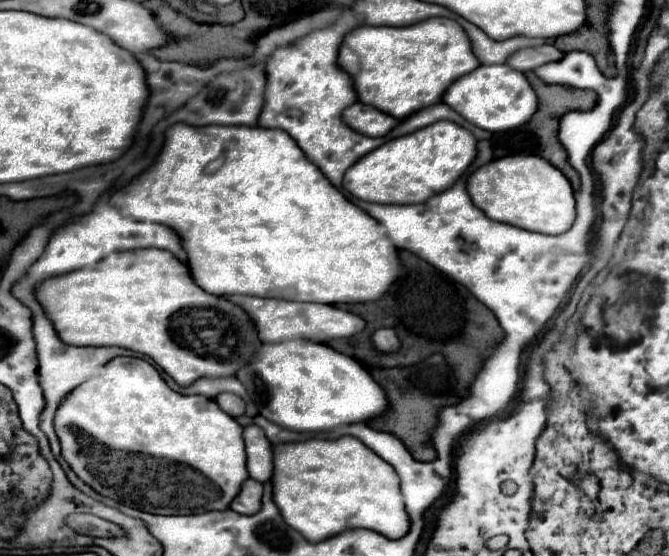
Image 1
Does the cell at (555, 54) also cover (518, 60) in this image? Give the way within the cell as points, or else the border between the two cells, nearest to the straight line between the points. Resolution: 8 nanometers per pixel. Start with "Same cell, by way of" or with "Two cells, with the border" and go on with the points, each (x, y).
Same cell, by way of (536, 56)

